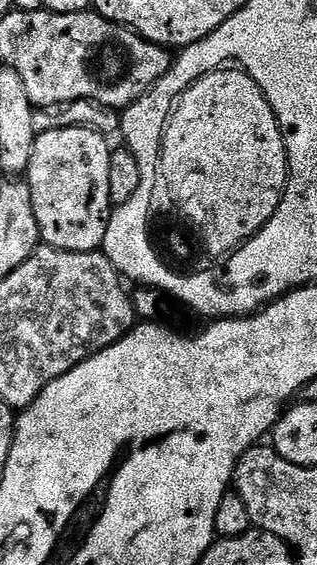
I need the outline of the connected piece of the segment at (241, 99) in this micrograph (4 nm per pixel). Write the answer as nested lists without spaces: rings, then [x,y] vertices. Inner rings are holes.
[[[223,59],[217,63],[216,66],[204,70],[203,74],[199,74],[199,78],[194,83],[188,83],[188,87],[184,91],[180,91],[179,95],[173,100],[173,108],[169,112],[168,118],[165,119],[165,133],[161,135],[161,160],[158,166],[155,168],[155,179],[153,180],[153,200],[156,201],[155,207],[149,212],[149,217],[156,217],[164,221],[180,221],[184,225],[186,230],[199,230],[199,222],[203,222],[203,218],[207,218],[207,206],[211,206],[211,214],[219,214],[219,222],[223,222],[223,218],[227,218],[227,222],[235,222],[235,230],[243,230],[243,234],[235,234],[235,238],[243,238],[243,246],[252,247],[256,239],[260,238],[260,234],[263,234],[263,230],[266,225],[271,225],[271,222],[275,222],[275,214],[279,214],[279,210],[283,210],[283,201],[286,195],[289,193],[288,180],[292,171],[289,168],[289,155],[290,149],[286,146],[286,139],[281,132],[281,119],[278,118],[278,113],[274,112],[273,103],[270,99],[267,99],[266,90],[263,90],[262,85],[258,80],[255,80],[250,71],[245,71],[240,59]]]

